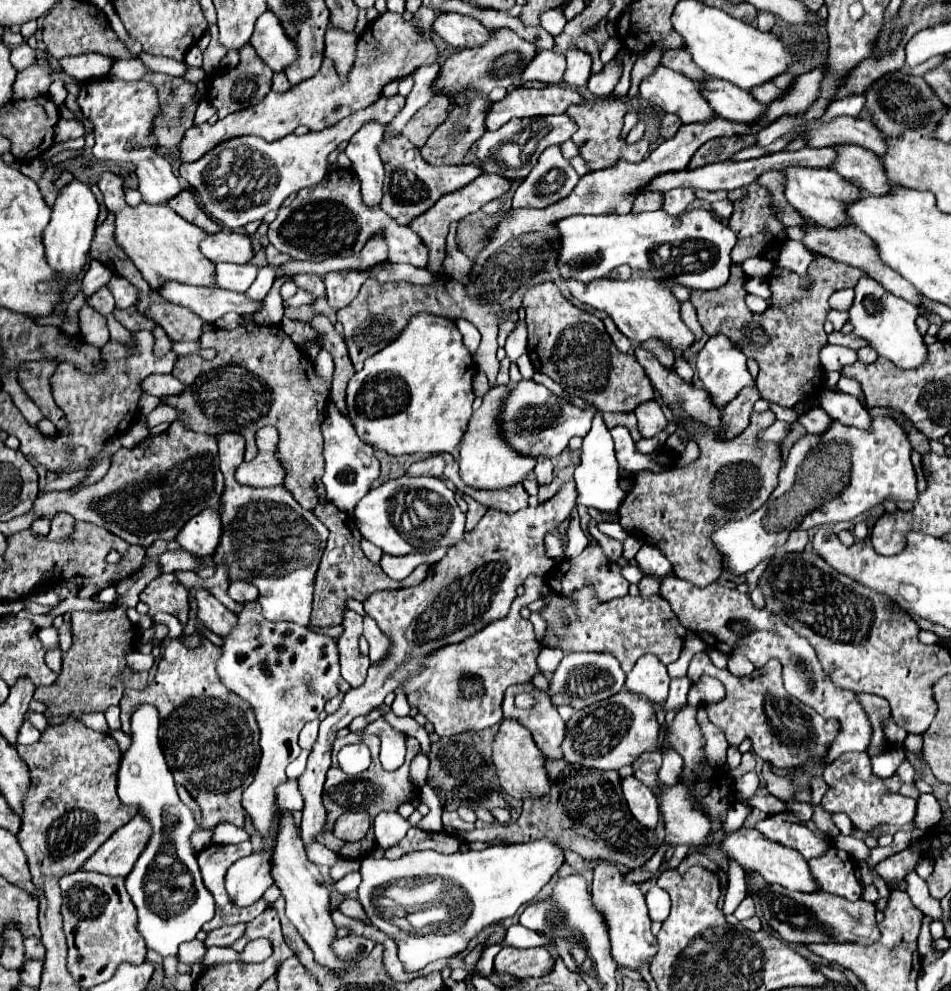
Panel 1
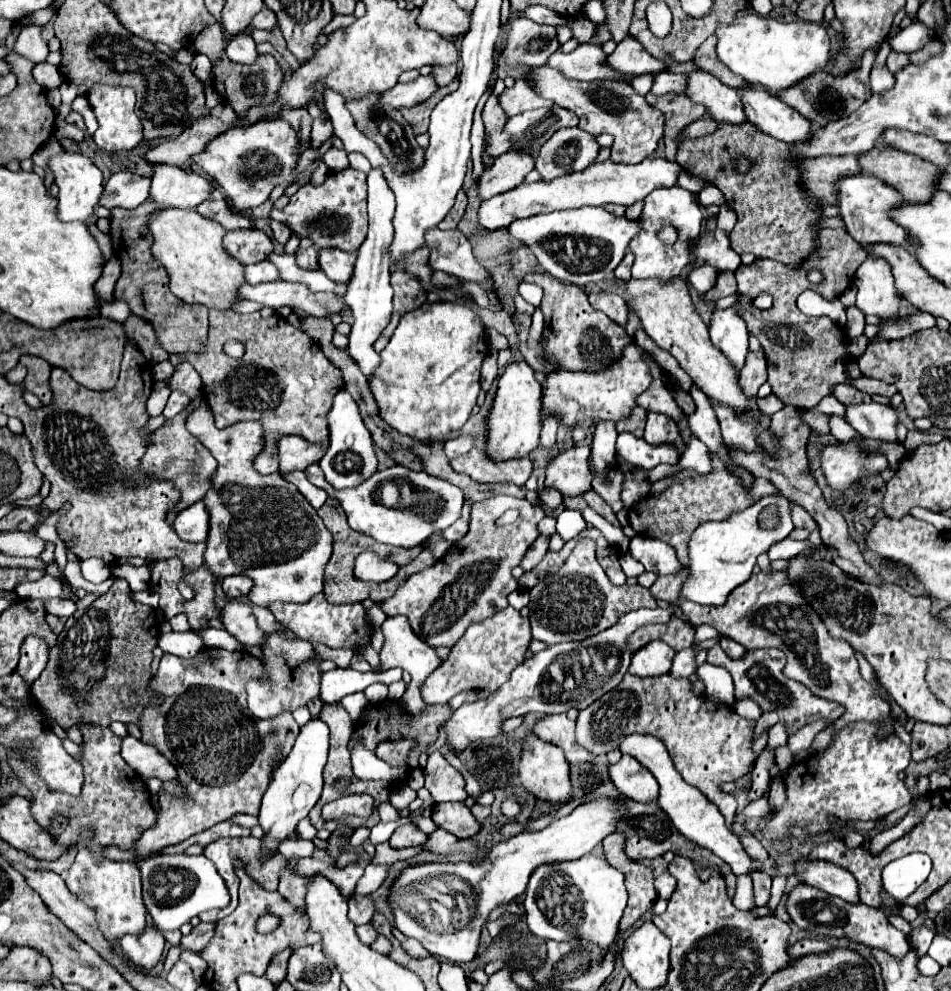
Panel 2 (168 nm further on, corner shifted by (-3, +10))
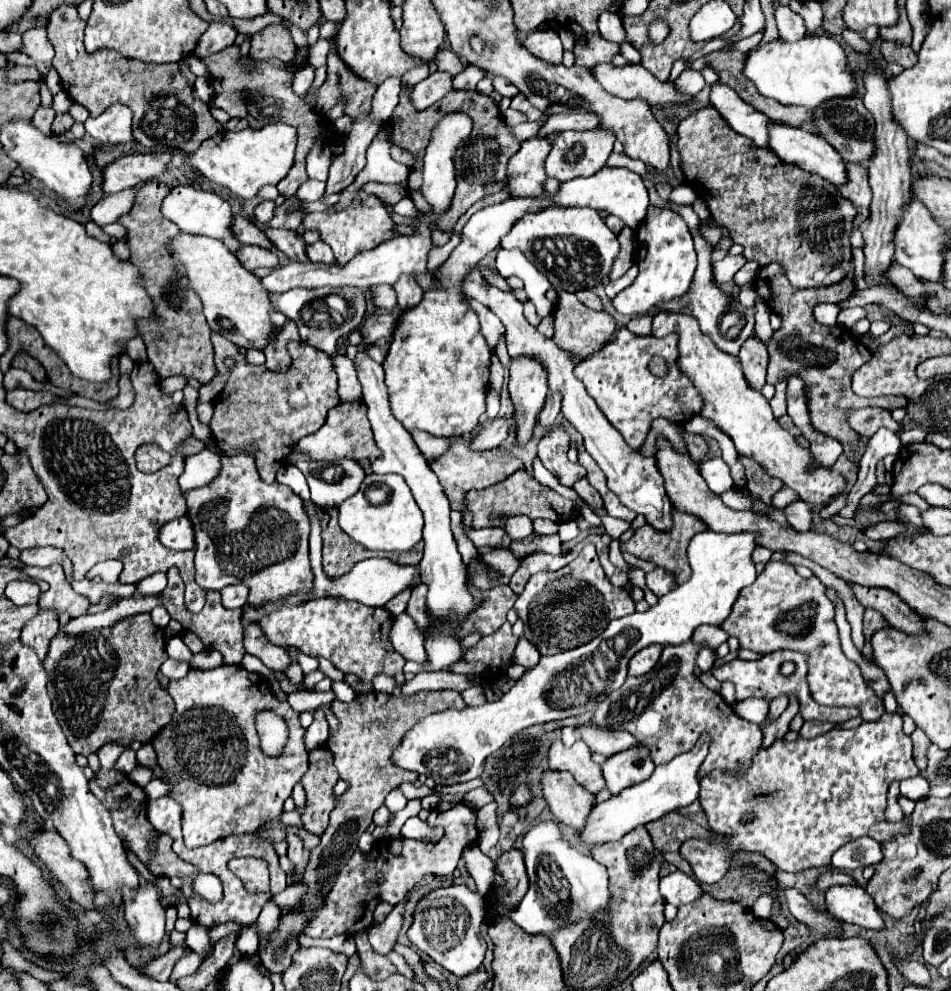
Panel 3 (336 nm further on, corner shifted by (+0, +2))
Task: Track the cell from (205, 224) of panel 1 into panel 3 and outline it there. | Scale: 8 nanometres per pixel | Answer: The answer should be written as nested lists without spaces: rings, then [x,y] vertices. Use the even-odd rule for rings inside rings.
[[[244,216],[234,218],[234,236],[238,236],[238,240],[242,244],[260,246],[260,248],[266,248],[266,250],[274,248],[274,244],[268,240],[268,236],[252,220],[248,220]]]

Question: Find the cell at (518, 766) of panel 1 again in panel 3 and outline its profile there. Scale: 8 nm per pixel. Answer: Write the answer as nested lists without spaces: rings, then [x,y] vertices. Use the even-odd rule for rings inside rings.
[[[548,770],[542,778],[544,798],[554,818],[574,830],[582,830],[594,808],[596,794],[578,786],[570,772]]]

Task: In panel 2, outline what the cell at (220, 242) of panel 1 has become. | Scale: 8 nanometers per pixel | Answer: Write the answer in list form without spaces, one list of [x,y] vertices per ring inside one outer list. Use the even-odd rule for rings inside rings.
[[[257,228],[227,232],[223,238],[223,246],[225,252],[229,252],[229,256],[237,258],[241,264],[253,264],[257,260],[263,260],[273,250],[267,234]]]

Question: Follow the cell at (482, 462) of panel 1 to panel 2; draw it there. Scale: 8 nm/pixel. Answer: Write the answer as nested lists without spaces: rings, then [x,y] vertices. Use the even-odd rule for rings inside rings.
[[[511,362],[497,380],[497,392],[487,414],[485,454],[493,462],[507,462],[529,456],[539,446],[541,434],[541,384],[535,380],[533,368],[525,362]]]

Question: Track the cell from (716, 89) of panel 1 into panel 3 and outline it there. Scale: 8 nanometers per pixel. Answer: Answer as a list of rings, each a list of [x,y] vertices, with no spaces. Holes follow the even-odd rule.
[[[770,124],[770,148],[782,160],[786,160],[790,164],[798,164],[800,168],[804,168],[808,172],[814,172],[814,174],[822,176],[824,180],[830,180],[836,186],[846,184],[846,180],[848,180],[846,164],[844,164],[842,156],[820,134],[812,134],[804,128],[788,128],[784,124]]]

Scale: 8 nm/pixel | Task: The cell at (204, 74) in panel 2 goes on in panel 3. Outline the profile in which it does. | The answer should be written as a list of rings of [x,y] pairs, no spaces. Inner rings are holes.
[[[198,78],[194,88],[196,88],[198,98],[200,98],[202,102],[210,102],[210,100],[212,100],[212,84],[210,84],[210,80],[206,80],[206,78]]]

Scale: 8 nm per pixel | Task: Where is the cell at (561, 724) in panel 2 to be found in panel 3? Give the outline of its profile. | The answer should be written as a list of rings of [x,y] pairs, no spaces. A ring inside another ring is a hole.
[[[554,740],[554,744],[550,746],[550,752],[548,752],[548,758],[550,758],[552,770],[570,772],[574,776],[574,780],[580,786],[584,786],[586,790],[596,794],[606,788],[602,770],[598,764],[592,762],[590,748],[586,748],[586,744],[582,744],[582,740],[578,740],[572,748],[566,748],[562,744],[562,740]]]

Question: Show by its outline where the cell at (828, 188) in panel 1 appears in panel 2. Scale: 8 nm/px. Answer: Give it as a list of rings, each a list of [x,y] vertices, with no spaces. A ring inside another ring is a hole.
[[[863,172],[841,176],[835,182],[835,190],[837,190],[839,216],[845,222],[845,230],[859,244],[869,244],[869,242],[887,242],[897,246],[905,244],[905,230],[901,230],[899,224],[893,224],[893,220],[889,220],[889,208],[893,208],[893,204],[905,202],[897,190],[889,188],[885,182],[877,180],[875,176],[869,176]]]

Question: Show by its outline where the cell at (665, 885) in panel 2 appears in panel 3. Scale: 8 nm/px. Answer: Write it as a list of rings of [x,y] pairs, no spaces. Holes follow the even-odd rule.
[[[676,870],[660,880],[660,894],[666,898],[668,904],[680,906],[680,904],[688,904],[688,902],[694,902],[696,898],[700,898],[704,894],[704,890],[696,880],[692,880],[684,872]]]

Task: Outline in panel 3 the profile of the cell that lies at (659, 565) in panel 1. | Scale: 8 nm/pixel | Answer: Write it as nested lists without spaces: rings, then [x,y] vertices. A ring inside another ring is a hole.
[[[654,568],[652,572],[646,574],[646,586],[648,590],[652,590],[656,596],[664,596],[666,592],[670,592],[676,584],[674,576],[662,568]]]

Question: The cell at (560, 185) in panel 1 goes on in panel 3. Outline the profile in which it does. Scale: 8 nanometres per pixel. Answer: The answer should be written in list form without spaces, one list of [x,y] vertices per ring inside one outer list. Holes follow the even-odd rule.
[[[594,128],[594,130],[582,130],[582,132],[580,130],[560,132],[554,138],[554,146],[546,158],[546,174],[552,178],[558,178],[560,182],[566,182],[578,176],[592,176],[606,166],[606,160],[614,148],[614,140],[616,140],[616,134],[606,128]]]

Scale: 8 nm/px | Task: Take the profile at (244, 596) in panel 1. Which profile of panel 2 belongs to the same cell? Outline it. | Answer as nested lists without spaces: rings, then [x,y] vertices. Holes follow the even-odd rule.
[[[227,576],[223,580],[223,590],[229,598],[247,596],[251,588],[253,588],[253,580],[249,580],[247,576]]]

